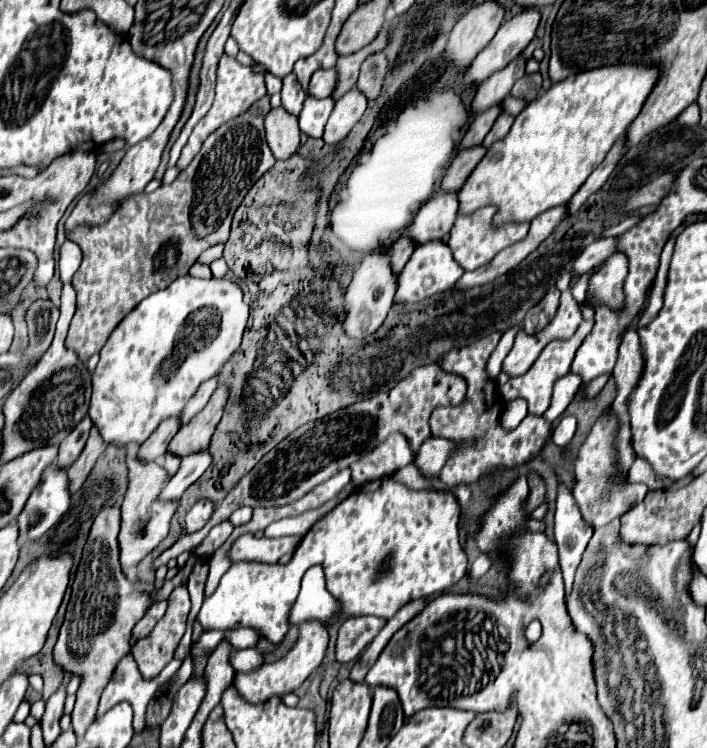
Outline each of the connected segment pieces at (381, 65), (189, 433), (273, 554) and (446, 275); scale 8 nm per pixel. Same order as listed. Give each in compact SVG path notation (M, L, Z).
M385 53L371 55L371 59L367 59L367 63L363 63L361 75L359 75L359 81L357 81L357 89L369 101L375 101L381 95L381 87L383 87L387 69L389 69L389 63L387 63Z
M219 385L215 393L211 395L209 403L199 411L191 423L179 429L179 433L173 437L169 451L173 451L179 457L187 457L195 451L203 451L209 447L209 441L223 417L223 407L229 399L229 387Z
M251 533L241 535L231 543L229 559L231 563L237 561L257 561L257 563L277 563L281 555L287 551L295 551L295 545L299 543L297 537L279 537L279 539L257 539Z
M433 239L433 241L421 243L413 251L409 263L405 265L405 269L399 275L399 289L395 293L395 303L417 303L435 293L443 293L443 291L451 289L461 279L461 275L463 275L463 269L455 263L451 249L447 247L445 241Z

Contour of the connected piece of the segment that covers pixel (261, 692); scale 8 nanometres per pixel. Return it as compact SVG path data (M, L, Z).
M315 619L315 621L301 623L297 643L283 659L279 659L275 663L263 663L261 667L257 667L249 673L235 673L233 685L243 699L247 699L249 703L255 703L255 705L263 703L275 695L281 697L285 693L293 693L309 677L310 672L320 666L327 651L327 643L329 643L329 633L327 633L327 627L323 627L323 621Z

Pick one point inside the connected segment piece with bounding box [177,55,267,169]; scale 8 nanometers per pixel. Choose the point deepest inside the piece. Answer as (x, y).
(238, 87)

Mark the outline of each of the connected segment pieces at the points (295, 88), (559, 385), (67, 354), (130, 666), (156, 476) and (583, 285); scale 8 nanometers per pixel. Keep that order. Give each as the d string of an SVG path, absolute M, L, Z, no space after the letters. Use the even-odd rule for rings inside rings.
M287 75L287 79L283 79L283 89L281 89L281 107L291 113L293 117L299 117L301 109L303 109L303 101L305 101L305 93L299 87L299 81L295 79L295 75Z
M569 373L567 377L561 377L555 383L553 397L551 397L551 407L543 415L549 423L553 423L557 417L561 417L565 413L565 409L569 407L569 403L575 399L575 393L577 393L579 385L581 385L581 377L575 375L575 373Z
M65 241L59 249L60 279L63 281L61 293L60 316L55 329L55 337L51 347L37 363L37 367L27 375L17 389L5 401L3 415L5 415L5 429L3 429L3 455L1 463L7 463L31 449L45 447L45 445L59 445L87 415L89 399L91 399L91 375L87 367L77 359L77 355L65 349L63 341L69 329L69 323L76 311L76 292L71 285L72 276L81 263L81 251L75 243ZM73 261L73 263L67 263Z
M125 655L119 661L111 681L107 683L107 687L101 695L101 703L98 705L96 719L103 715L103 711L109 711L113 705L117 705L121 701L127 701L127 703L131 703L134 711L134 732L144 731L146 729L145 713L149 701L162 685L175 675L181 664L182 661L173 659L157 677L145 680L141 679L141 675L139 675L139 669L137 669L137 663L135 663L133 655Z
M127 459L127 469L129 469L129 487L121 503L121 533L119 533L123 571L137 565L147 553L151 553L167 537L169 521L179 507L179 501L159 499L161 489L171 479L171 475L159 463Z
M589 270L585 275L583 275L577 284L573 286L570 290L574 299L579 303L584 303L586 298L586 290L588 286L588 280L591 276L591 270Z

